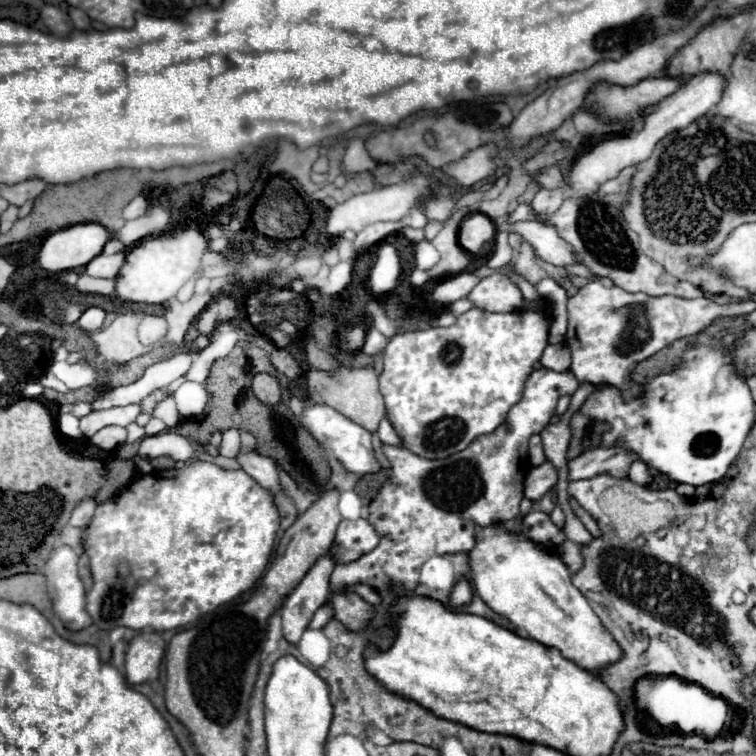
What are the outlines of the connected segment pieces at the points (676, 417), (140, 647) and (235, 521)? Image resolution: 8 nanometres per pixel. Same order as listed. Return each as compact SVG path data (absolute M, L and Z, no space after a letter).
M728 334L716 344L710 336L702 336L696 346L688 346L682 364L678 364L668 374L658 374L648 384L632 384L632 388L620 394L614 386L596 386L590 398L582 404L582 412L588 414L594 422L608 422L610 430L604 434L604 446L612 446L618 440L624 440L626 446L638 452L640 460L648 466L654 466L662 474L666 474L672 482L704 486L716 482L726 476L730 464L738 458L744 448L746 436L754 422L754 400L750 396L750 388L742 378L734 374L734 366L730 364L730 356L726 354L726 346L732 344L742 334Z
M138 634L126 652L126 678L134 684L154 682L160 674L160 664L164 656L164 640L152 634Z
M192 460L182 470L164 470L164 472L154 472L150 476L142 476L142 478L134 480L128 486L128 490L122 490L112 500L98 504L90 524L84 528L82 542L84 542L86 554L90 556L90 568L92 568L92 576L94 576L94 586L86 594L86 612L92 616L94 624L100 630L108 630L108 632L118 628L118 626L126 626L126 628L132 628L132 630L152 628L152 630L158 630L158 632L186 626L186 624L198 620L200 616L212 612L220 604L232 602L234 598L238 598L240 594L250 590L260 580L260 576L266 570L268 558L272 554L272 546L274 546L278 526L280 526L280 516L278 516L278 510L274 508L272 494L268 490L262 490L262 486L258 486L254 482L254 478L250 478L244 470L222 470L212 462Z

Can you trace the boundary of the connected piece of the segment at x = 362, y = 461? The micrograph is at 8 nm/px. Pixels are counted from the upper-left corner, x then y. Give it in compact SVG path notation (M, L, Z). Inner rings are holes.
M314 404L314 406L308 406L304 408L302 412L302 424L310 430L310 434L322 444L326 446L342 464L348 472L354 472L354 474L376 474L382 470L376 454L374 454L374 448L372 448L372 434L358 426L356 422L350 422L346 416L338 414L334 408L330 406L322 406L322 404Z

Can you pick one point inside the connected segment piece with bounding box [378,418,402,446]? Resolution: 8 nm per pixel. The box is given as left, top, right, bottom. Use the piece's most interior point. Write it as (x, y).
(386, 432)

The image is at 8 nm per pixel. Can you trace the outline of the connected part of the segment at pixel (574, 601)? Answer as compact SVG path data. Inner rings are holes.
M490 526L490 530L478 530L478 546L468 556L476 594L496 614L510 620L518 632L526 632L544 646L558 648L568 660L588 672L600 672L622 658L622 648L602 626L582 592L574 588L556 552L522 540L520 534L504 532L500 526Z

